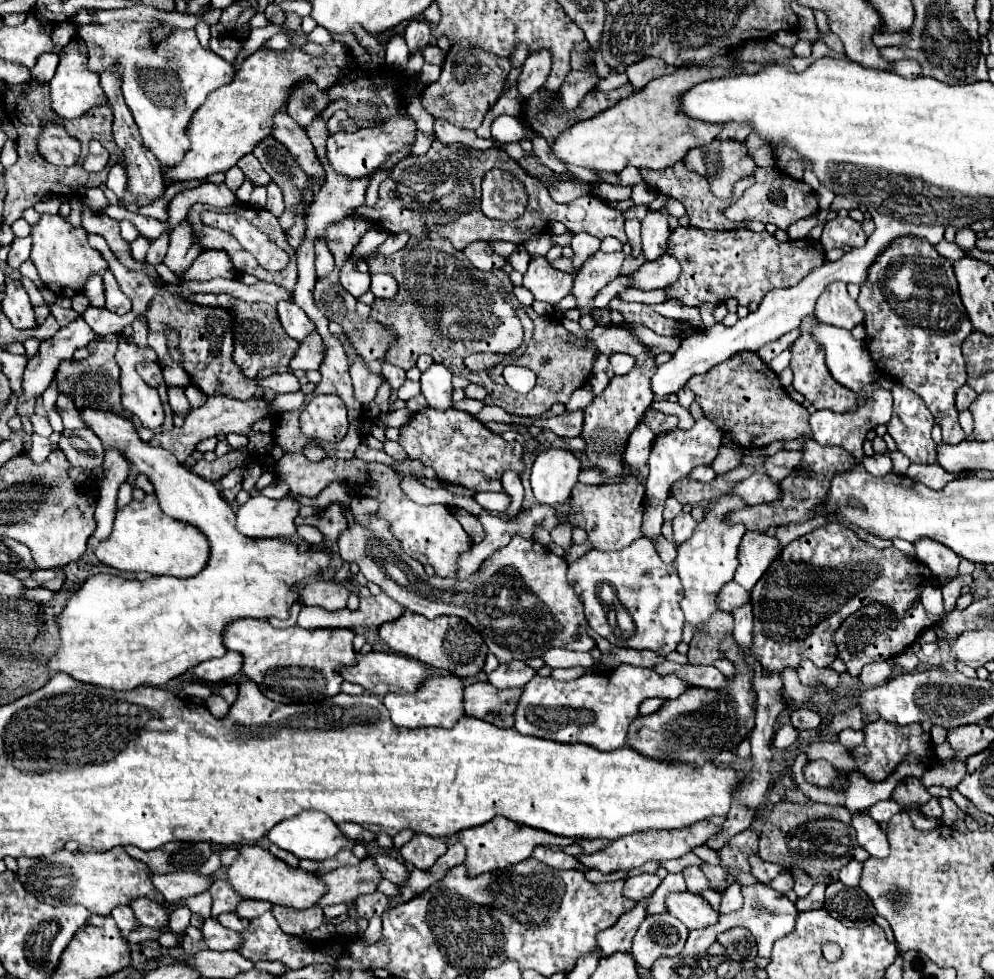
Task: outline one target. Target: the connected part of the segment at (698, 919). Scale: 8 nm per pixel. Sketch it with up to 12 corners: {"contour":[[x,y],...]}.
{"contour":[[668,894],[666,908],[688,930],[710,926],[718,914],[702,896]]}

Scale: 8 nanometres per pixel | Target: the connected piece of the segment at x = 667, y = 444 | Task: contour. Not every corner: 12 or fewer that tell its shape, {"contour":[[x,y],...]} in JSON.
{"contour":[[708,418],[656,436],[642,534],[660,534],[672,484],[710,466],[722,430]]}

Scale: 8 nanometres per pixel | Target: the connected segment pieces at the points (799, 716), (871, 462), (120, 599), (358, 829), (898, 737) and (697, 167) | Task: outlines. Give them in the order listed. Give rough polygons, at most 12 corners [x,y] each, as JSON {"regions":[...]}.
{"regions":[[[816,710],[792,712],[798,730],[816,730],[822,718]],[[890,452],[864,458],[870,474],[892,472]],[[82,418],[212,554],[188,580],[98,574],[46,664],[110,690],[220,658],[238,618],[288,618],[326,552],[244,538],[212,482]],[[340,824],[342,836],[354,842],[374,840],[358,824]],[[868,722],[852,752],[858,770],[884,780],[910,752],[932,754],[922,726]],[[712,142],[686,154],[690,172],[718,176],[718,196],[750,176],[754,160],[740,142]]]}

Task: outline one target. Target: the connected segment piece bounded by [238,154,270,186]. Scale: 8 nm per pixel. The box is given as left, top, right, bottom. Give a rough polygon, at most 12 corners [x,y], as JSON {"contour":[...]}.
{"contour":[[246,154],[238,168],[256,184],[270,182],[254,154]]}

